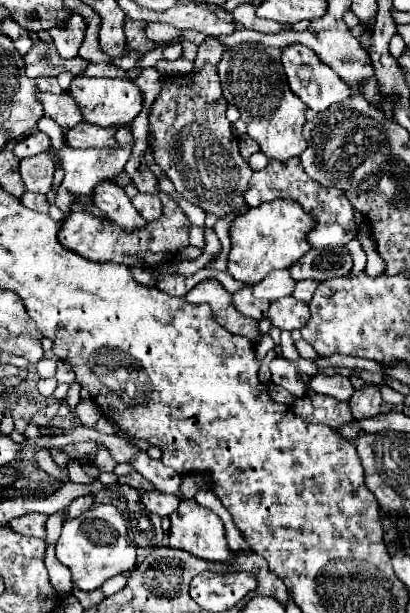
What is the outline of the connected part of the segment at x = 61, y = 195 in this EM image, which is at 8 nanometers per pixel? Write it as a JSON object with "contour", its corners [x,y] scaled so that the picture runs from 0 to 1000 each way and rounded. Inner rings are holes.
{"contour":[[[110,188],[93,197],[90,209],[98,215],[117,220],[124,238],[137,245],[141,261],[156,274],[156,294],[151,294],[151,303],[141,307],[141,316],[137,316],[137,336],[151,339],[156,346],[171,343],[171,333],[180,330],[185,316],[224,316],[224,307],[244,294],[259,294],[259,290],[273,290],[278,284],[293,284],[302,277],[302,268],[322,254],[327,222],[322,222],[317,206],[273,206],[278,219],[288,219],[288,245],[229,245],[229,241],[180,245],[180,241],[166,241],[156,232],[154,210]]]}

